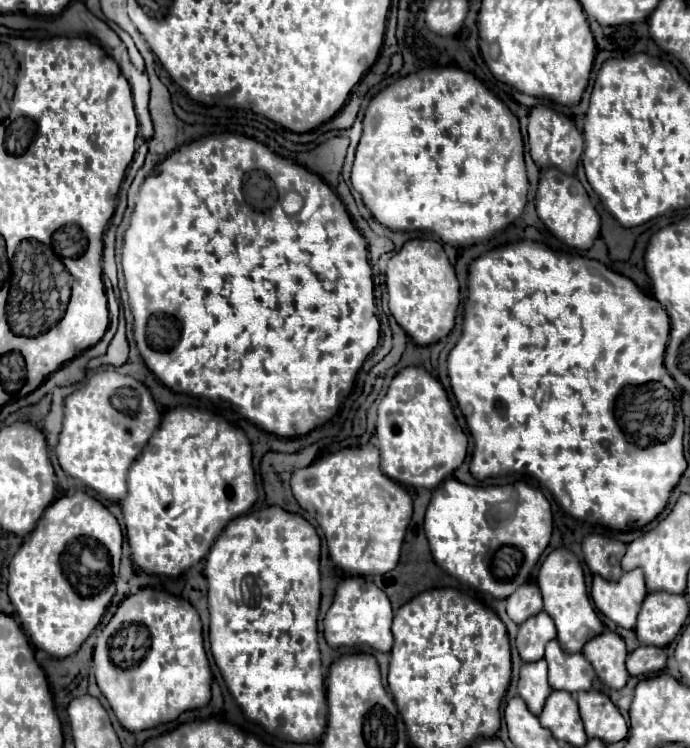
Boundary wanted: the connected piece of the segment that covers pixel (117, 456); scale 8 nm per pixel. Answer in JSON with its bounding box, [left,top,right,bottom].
[56,371,160,501]

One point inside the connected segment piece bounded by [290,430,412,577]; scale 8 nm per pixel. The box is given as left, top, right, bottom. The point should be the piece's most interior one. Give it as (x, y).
(364, 515)

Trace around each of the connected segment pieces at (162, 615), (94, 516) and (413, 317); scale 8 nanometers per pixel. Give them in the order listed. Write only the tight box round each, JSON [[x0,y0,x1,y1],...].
[[94,589,210,731],[8,493,122,659],[386,239,460,345]]

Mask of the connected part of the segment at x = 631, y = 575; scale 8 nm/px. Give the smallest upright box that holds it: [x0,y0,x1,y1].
[592,569,646,629]

